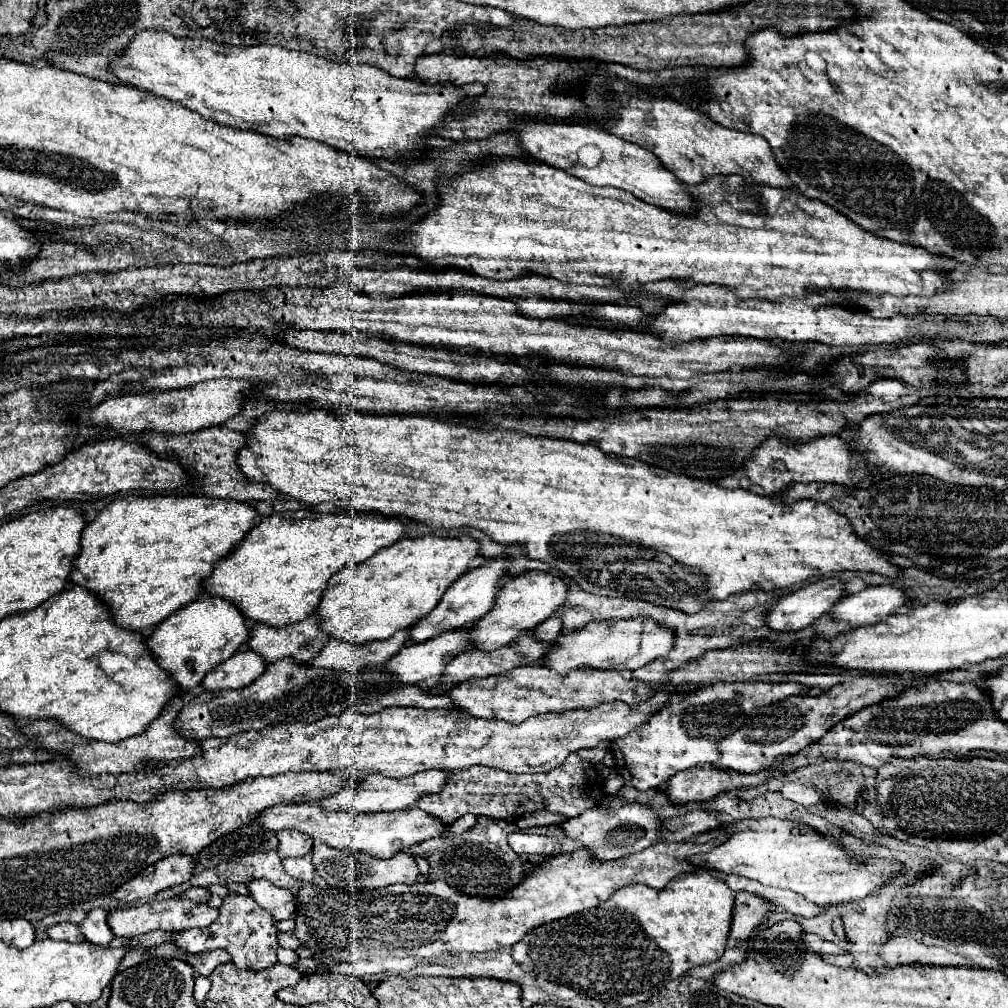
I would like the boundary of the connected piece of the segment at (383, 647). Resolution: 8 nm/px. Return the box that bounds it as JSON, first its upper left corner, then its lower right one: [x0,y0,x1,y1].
[308,627,410,673]

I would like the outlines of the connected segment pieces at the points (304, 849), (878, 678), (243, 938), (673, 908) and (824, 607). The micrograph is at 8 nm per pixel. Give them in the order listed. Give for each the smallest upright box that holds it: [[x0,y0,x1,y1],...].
[[276,829,314,859],[712,675,910,773],[174,895,280,971],[512,873,734,1005],[766,577,846,631]]

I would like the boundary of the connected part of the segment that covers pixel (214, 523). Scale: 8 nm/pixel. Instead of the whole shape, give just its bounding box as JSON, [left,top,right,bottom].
[72,495,258,631]

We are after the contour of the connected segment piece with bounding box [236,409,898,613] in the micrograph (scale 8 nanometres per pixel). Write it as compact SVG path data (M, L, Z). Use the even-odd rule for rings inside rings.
M310 409L302 413L300 411L270 411L270 413L260 415L254 421L254 427L244 435L246 435L246 447L238 451L236 465L240 467L242 475L246 475L248 481L252 483L266 483L274 491L288 495L290 499L296 499L304 505L332 503L338 509L380 511L384 515L416 519L432 527L470 525L470 527L476 527L488 533L488 537L494 539L496 543L526 545L526 551L532 559L548 561L552 567L560 569L564 575L578 579L580 587L584 587L586 591L594 595L644 599L650 603L676 607L684 613L698 613L704 609L708 601L722 601L728 595L738 593L738 591L750 591L750 589L760 589L760 587L764 587L764 591L772 591L778 587L790 587L794 583L804 583L810 577L822 577L822 575L838 573L838 571L874 571L874 573L882 573L888 577L896 577L898 573L898 567L886 561L882 549L874 549L866 541L858 539L848 519L838 515L832 507L824 503L816 503L810 499L798 501L794 505L774 503L770 497L754 495L744 489L722 489L704 479L678 475L669 471L666 473L638 459L616 457L616 455L600 451L596 445L590 445L590 443L582 445L582 443L552 439L552 437L532 437L520 431L482 431L482 429L452 425L452 423L444 423L444 421L420 415L362 415L362 413L338 415L326 409Z

